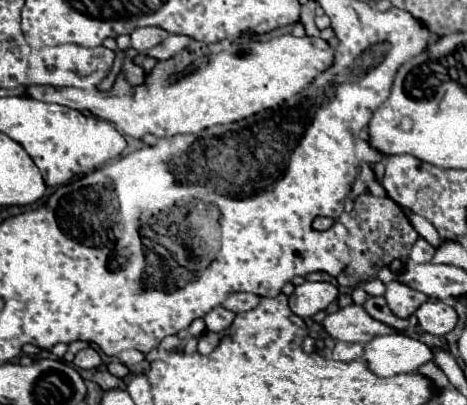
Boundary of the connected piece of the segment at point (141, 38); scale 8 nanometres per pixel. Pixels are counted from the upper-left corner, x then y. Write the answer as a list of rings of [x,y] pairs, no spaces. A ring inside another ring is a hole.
[[[148,26],[148,28],[138,28],[138,30],[134,30],[134,32],[130,34],[130,38],[132,38],[132,48],[134,48],[134,50],[146,52],[146,50],[158,46],[162,40],[166,40],[166,38],[168,38],[168,32],[162,30],[162,28],[152,28],[152,26]]]

